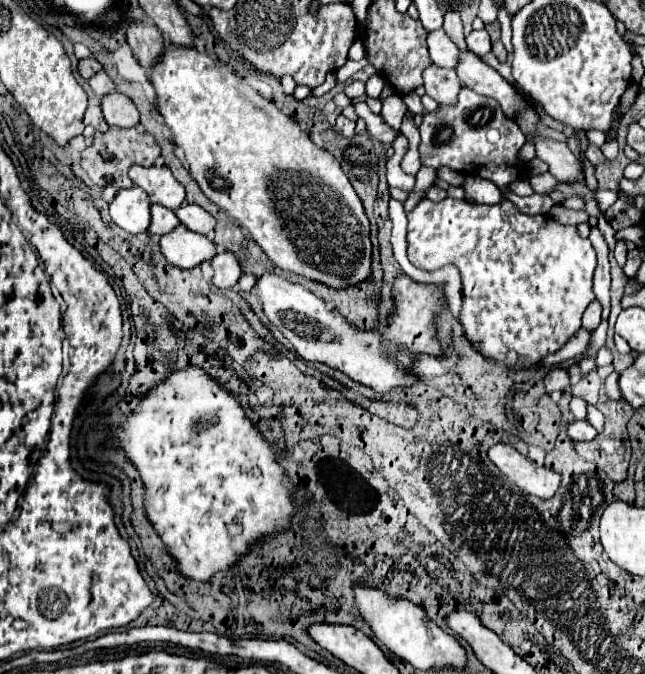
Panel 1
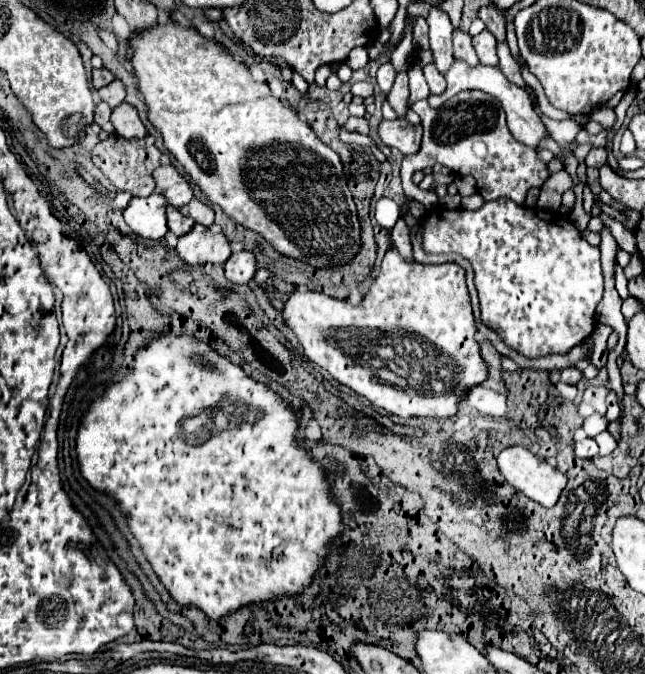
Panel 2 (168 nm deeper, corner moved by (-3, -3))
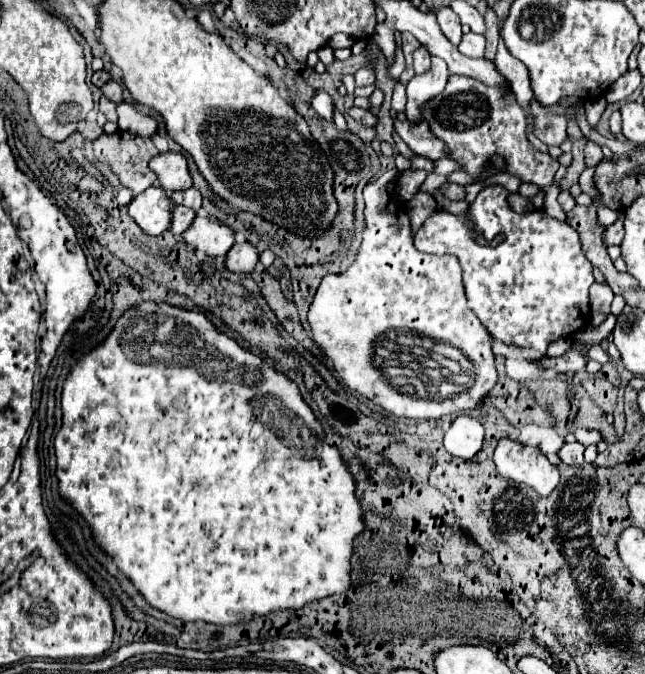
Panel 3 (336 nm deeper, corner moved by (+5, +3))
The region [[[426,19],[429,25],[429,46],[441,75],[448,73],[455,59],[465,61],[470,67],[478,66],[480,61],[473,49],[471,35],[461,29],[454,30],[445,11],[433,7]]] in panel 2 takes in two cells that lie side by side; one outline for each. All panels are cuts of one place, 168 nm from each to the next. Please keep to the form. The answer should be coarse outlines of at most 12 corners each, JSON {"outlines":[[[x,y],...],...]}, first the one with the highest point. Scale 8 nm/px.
{"outlines":[[[439,7],[427,14],[429,46],[441,75],[453,64],[453,26]],[[453,31],[454,58],[478,66],[477,53],[468,32]]]}

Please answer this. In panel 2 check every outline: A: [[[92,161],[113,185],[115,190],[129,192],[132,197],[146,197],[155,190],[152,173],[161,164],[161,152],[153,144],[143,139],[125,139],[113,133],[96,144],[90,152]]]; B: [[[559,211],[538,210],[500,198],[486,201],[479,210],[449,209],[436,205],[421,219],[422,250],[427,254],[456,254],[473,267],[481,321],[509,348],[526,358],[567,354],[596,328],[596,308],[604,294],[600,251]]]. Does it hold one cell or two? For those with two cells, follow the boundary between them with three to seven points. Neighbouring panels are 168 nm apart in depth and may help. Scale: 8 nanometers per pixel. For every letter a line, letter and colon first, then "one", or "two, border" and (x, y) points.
A: one
B: one

